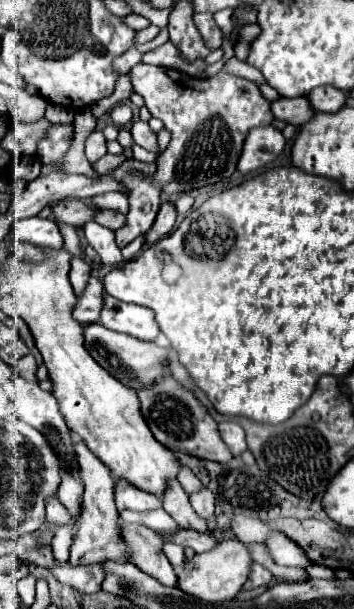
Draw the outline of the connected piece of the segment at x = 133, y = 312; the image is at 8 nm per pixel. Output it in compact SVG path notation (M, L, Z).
M104 292L104 306L100 312L100 322L116 332L130 334L140 340L156 340L160 328L154 320L154 312L150 308L142 308L136 304L126 304L108 296Z

